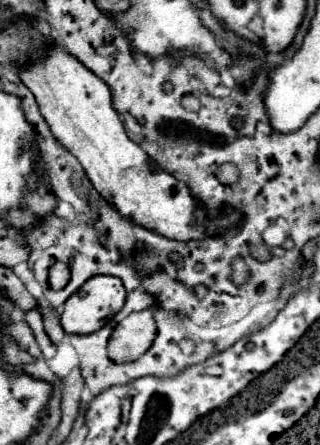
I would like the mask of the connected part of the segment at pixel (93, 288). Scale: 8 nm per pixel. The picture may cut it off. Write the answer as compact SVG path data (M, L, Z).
M93 276L63 306L59 322L67 334L91 334L103 328L125 304L125 288L115 276Z

